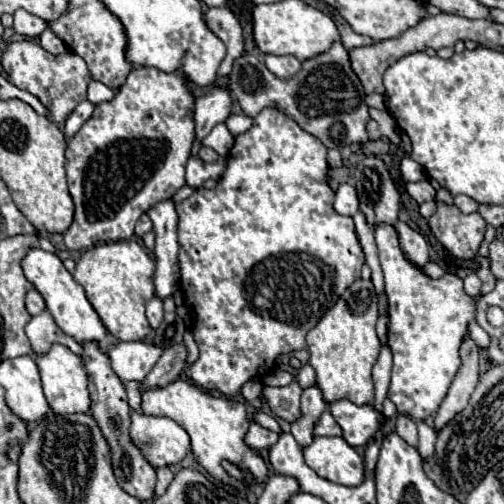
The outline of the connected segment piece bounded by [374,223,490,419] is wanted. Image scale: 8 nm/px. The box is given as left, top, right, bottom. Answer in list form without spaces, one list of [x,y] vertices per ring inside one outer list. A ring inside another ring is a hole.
[[[374,225],[374,237],[386,281],[388,315],[392,313],[392,327],[388,323],[388,345],[394,355],[394,367],[388,397],[398,407],[398,413],[426,419],[440,407],[456,371],[460,369],[458,349],[462,337],[470,333],[482,349],[490,343],[486,331],[476,323],[476,303],[480,301],[480,295],[470,297],[458,275],[446,273],[440,279],[424,275],[424,271],[404,255],[398,243],[398,233],[392,225]]]

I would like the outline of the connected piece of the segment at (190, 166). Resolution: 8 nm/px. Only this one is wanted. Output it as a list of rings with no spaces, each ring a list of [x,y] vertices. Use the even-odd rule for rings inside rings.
[[[192,155],[186,163],[186,185],[200,187],[206,179],[218,179],[224,171],[224,165],[204,165],[198,155]]]

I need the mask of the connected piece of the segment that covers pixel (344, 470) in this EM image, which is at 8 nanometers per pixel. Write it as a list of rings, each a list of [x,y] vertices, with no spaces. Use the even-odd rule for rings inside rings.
[[[314,437],[310,445],[304,447],[306,465],[312,467],[320,477],[338,485],[360,485],[364,479],[362,457],[342,439],[342,437]]]

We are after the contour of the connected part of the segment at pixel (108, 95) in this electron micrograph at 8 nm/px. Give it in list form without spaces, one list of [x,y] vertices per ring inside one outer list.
[[[90,81],[88,101],[98,105],[98,103],[104,103],[104,101],[112,101],[112,99],[114,99],[114,91],[110,87],[106,87],[104,83],[98,83],[98,81]]]

